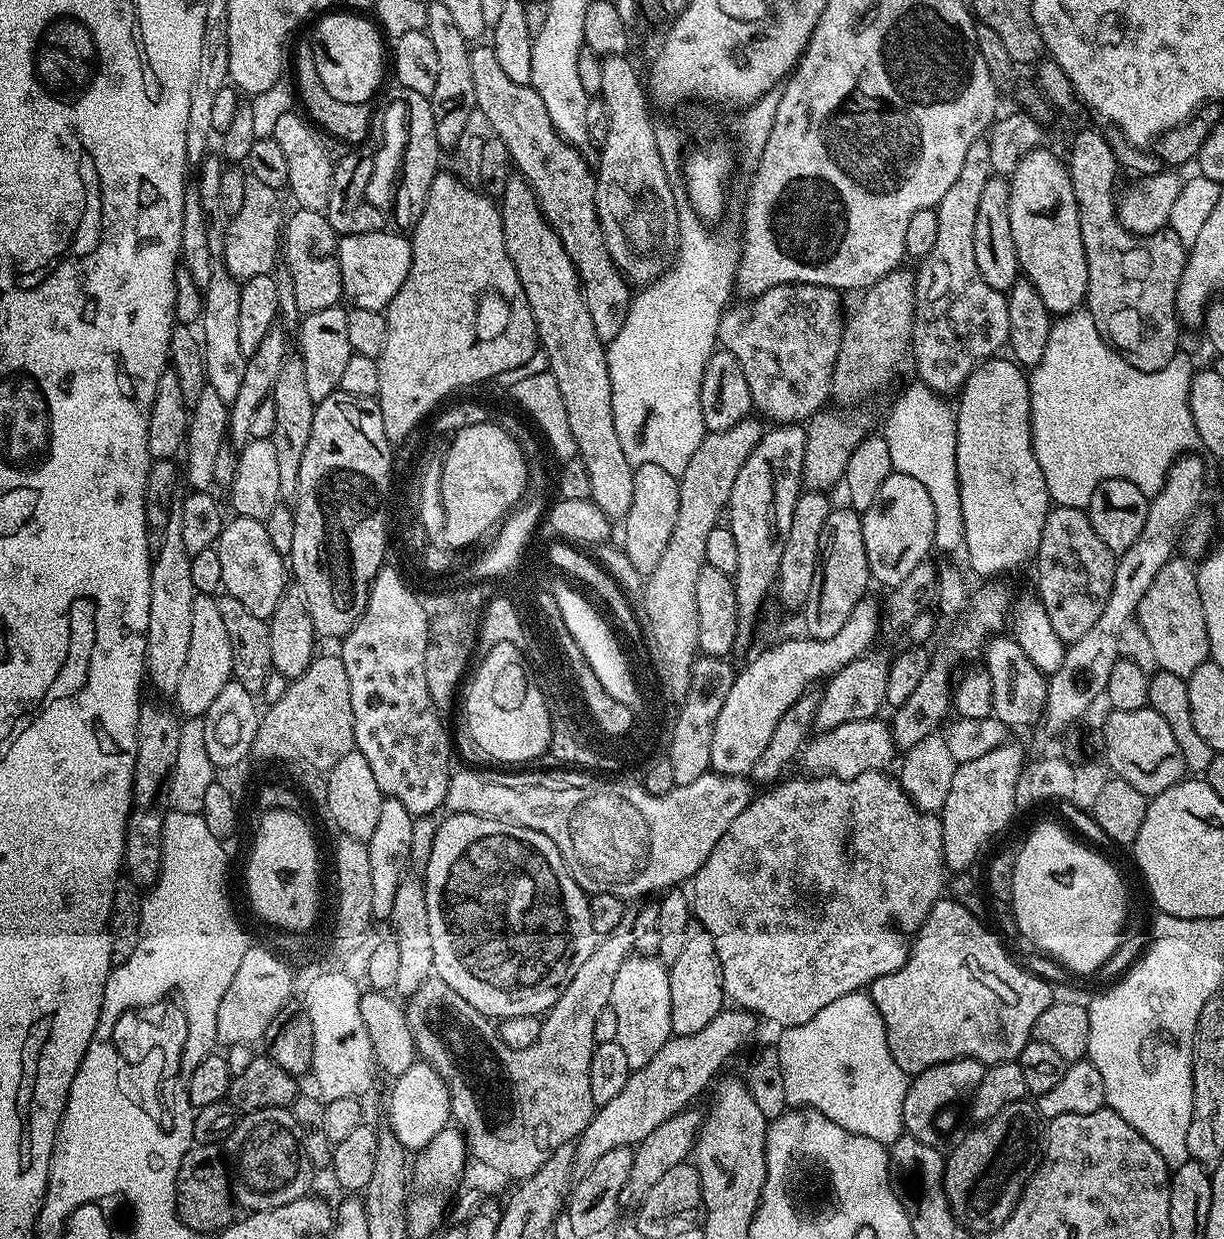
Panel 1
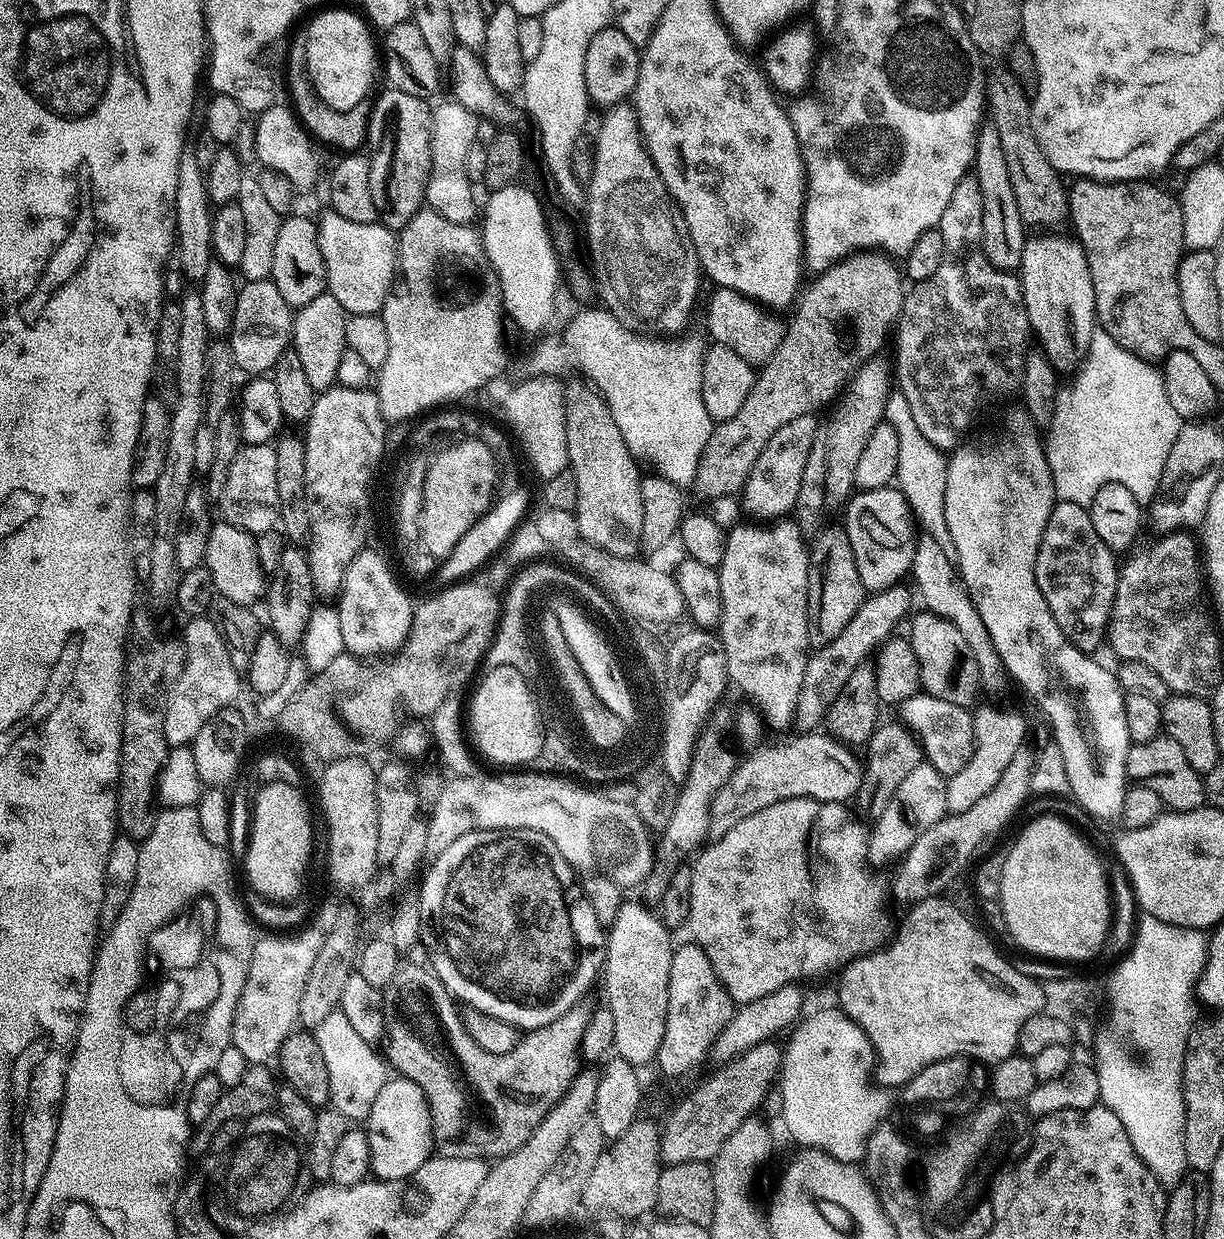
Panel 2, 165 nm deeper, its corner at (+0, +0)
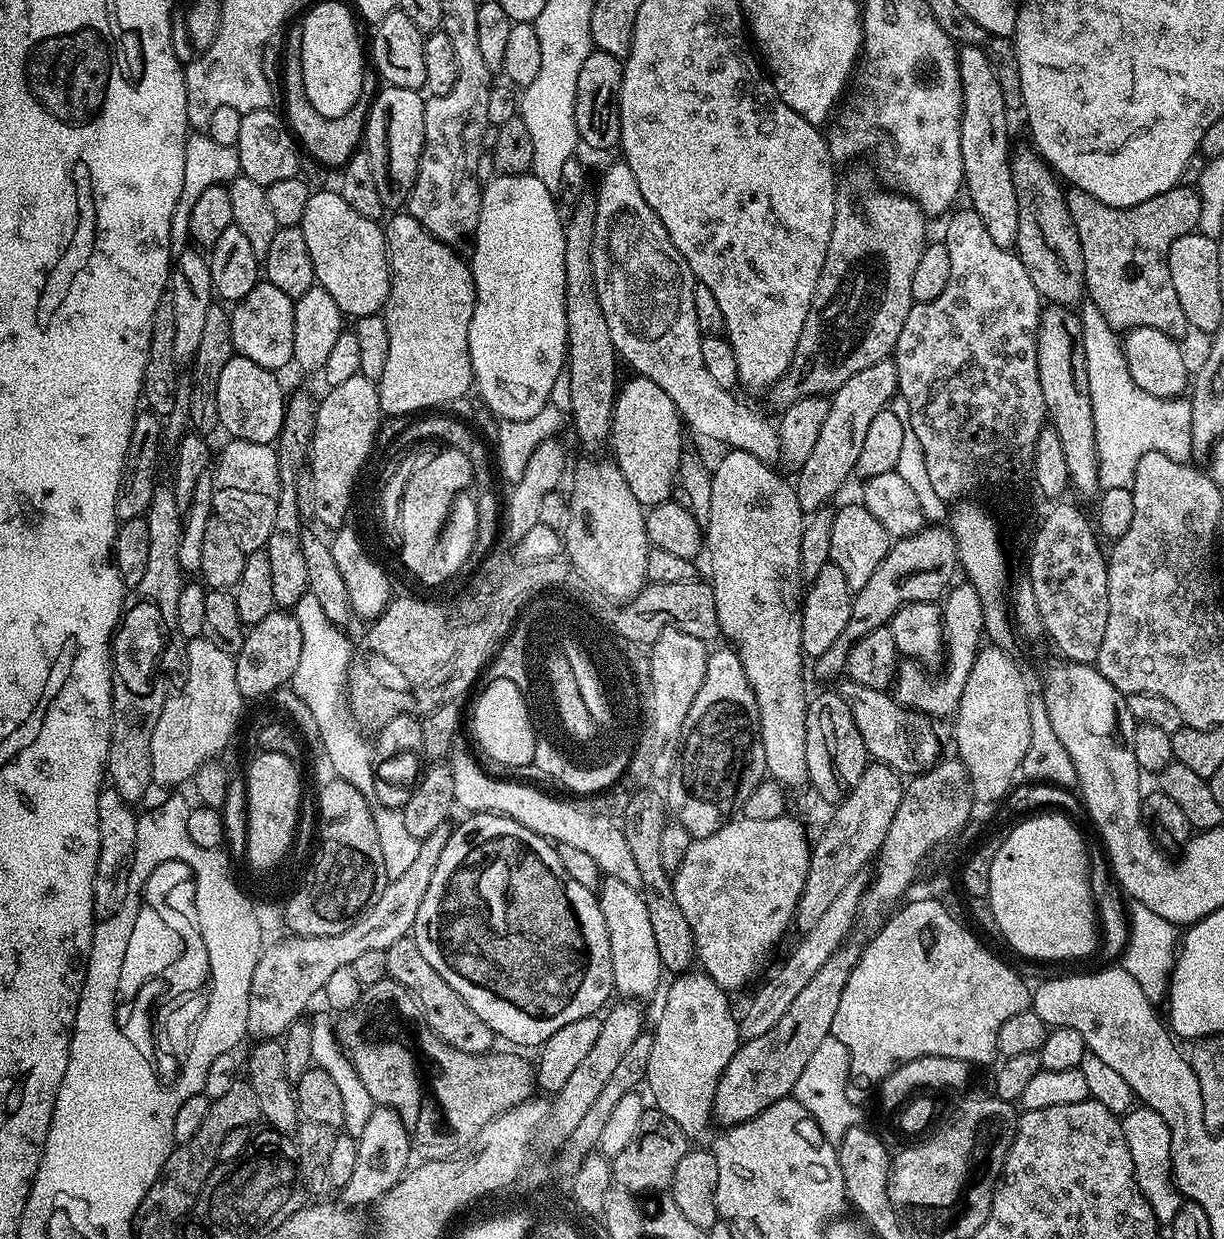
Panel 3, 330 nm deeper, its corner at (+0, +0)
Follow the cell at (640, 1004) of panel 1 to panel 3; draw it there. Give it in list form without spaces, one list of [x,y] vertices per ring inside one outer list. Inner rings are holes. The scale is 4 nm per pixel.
[[[609,876],[601,881],[598,899],[610,938],[610,962],[615,991],[621,992],[624,998],[650,995],[660,984],[662,967],[643,895],[622,880]]]

